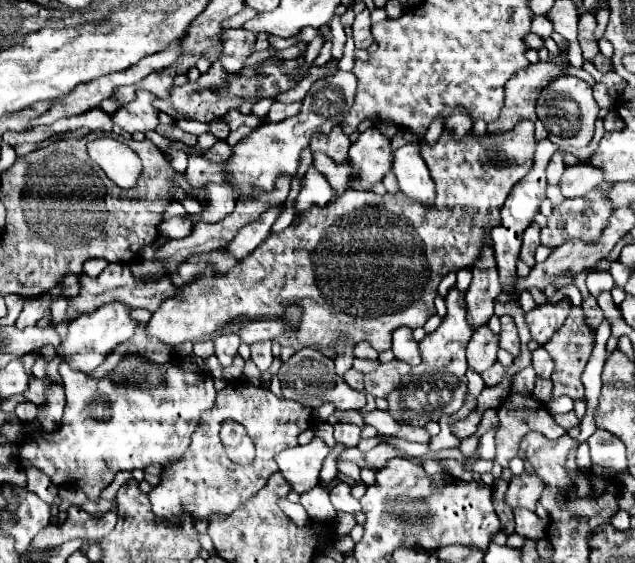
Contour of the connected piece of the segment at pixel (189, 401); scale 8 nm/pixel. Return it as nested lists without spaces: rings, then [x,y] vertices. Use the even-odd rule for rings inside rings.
[[[65,361],[59,365],[59,373],[67,399],[89,399],[89,403],[67,401],[61,427],[51,433],[29,433],[21,443],[19,461],[21,467],[35,465],[57,485],[79,487],[91,501],[113,481],[117,471],[145,469],[153,463],[167,467],[181,459],[189,447],[199,415],[209,411],[217,397],[209,375],[185,373],[175,363],[161,365],[165,381],[159,389],[123,387],[111,383],[107,377],[91,379],[83,373],[67,373]],[[113,397],[119,397],[119,402],[113,403]],[[91,411],[107,411],[107,421],[91,417]]]

